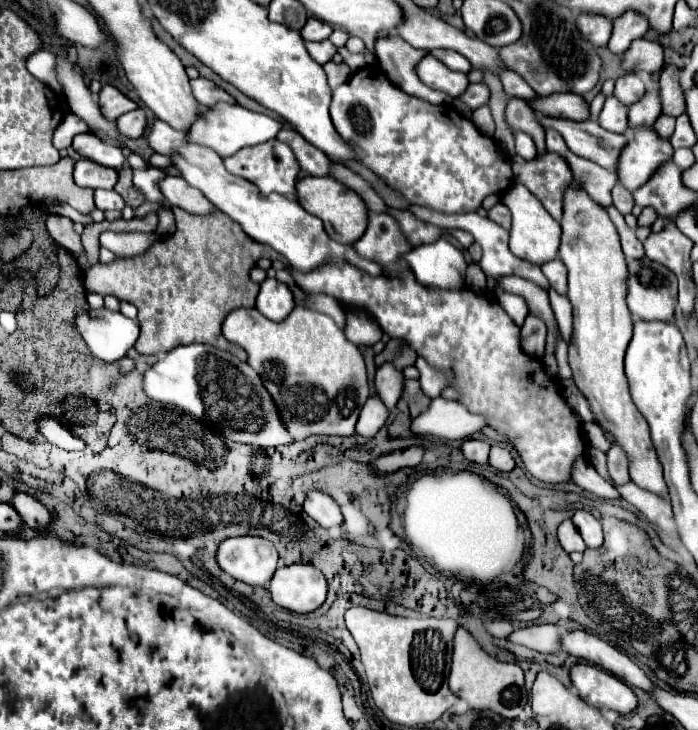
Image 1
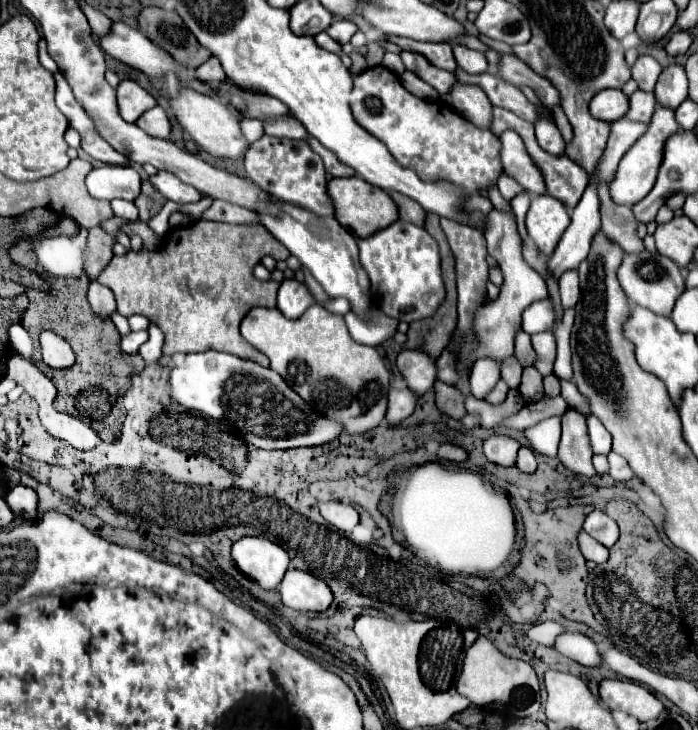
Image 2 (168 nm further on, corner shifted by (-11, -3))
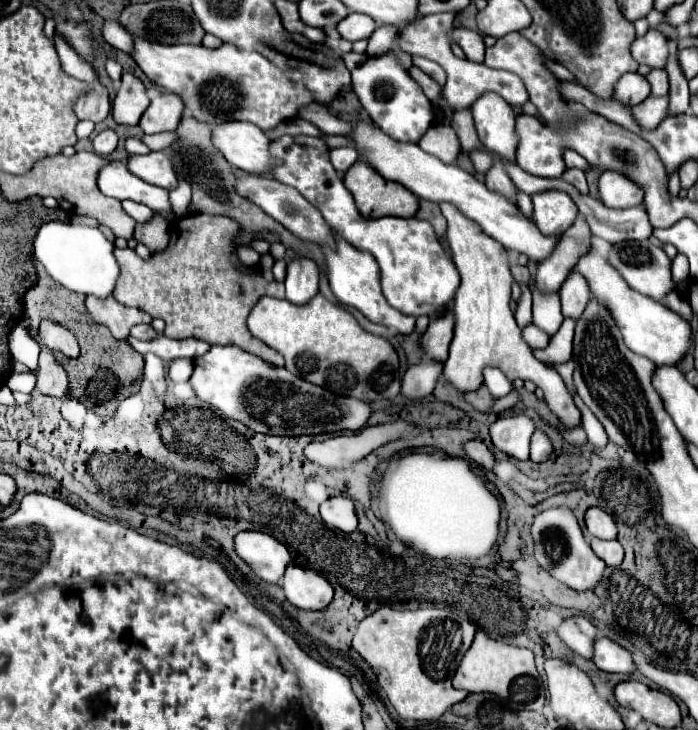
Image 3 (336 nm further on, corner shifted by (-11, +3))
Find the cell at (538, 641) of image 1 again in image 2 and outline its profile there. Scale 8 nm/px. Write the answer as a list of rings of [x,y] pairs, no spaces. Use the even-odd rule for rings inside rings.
[[[563,633],[557,639],[555,649],[585,667],[601,667],[603,665],[597,645],[581,633]]]

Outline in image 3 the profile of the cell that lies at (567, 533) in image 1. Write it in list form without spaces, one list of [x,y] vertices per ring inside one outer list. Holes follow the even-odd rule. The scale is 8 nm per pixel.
[[[591,539],[591,549],[595,555],[599,555],[607,565],[617,567],[623,561],[623,547],[619,541],[603,541],[603,539]]]

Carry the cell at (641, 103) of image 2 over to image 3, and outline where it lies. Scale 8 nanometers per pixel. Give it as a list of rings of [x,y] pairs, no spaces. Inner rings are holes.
[[[655,69],[647,75],[647,81],[651,85],[651,97],[661,97],[669,93],[669,81],[665,69]]]

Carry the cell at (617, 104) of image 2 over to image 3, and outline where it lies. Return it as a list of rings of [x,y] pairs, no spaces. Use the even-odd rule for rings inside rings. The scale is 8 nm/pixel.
[[[625,73],[617,83],[615,83],[615,93],[613,99],[615,101],[623,101],[623,105],[639,105],[641,101],[645,101],[649,95],[649,83],[645,77],[637,75],[637,73]]]

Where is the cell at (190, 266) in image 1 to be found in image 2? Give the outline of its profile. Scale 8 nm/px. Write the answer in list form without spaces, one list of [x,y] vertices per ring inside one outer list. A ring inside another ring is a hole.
[[[199,219],[195,223],[171,229],[165,237],[165,243],[157,251],[127,253],[123,257],[113,257],[109,265],[99,273],[97,281],[109,287],[117,299],[117,311],[123,317],[145,315],[165,333],[163,355],[175,353],[197,353],[197,351],[223,351],[237,355],[241,359],[255,361],[263,367],[269,367],[267,355],[261,355],[253,345],[249,345],[241,333],[239,323],[253,307],[275,307],[277,303],[277,281],[259,281],[253,277],[253,267],[261,257],[271,255],[275,259],[289,257],[287,247],[277,241],[263,225],[231,225],[219,221]]]

